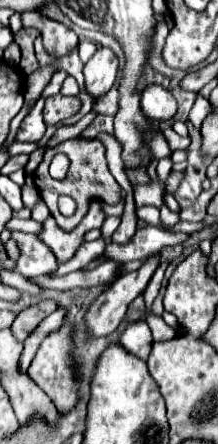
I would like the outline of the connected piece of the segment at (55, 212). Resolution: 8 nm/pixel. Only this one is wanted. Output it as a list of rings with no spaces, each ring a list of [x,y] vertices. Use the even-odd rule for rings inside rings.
[[[75,137],[75,139],[67,139],[67,141],[63,141],[63,143],[59,143],[59,145],[53,147],[53,149],[47,149],[45,155],[43,155],[43,161],[39,163],[39,167],[37,167],[37,171],[35,171],[35,185],[37,185],[39,195],[41,195],[43,201],[47,203],[51,215],[55,217],[57,225],[59,225],[63,231],[73,231],[73,229],[81,223],[81,219],[85,217],[87,207],[91,205],[93,199],[99,199],[99,201],[103,201],[103,203],[107,203],[107,205],[115,205],[115,203],[119,203],[119,199],[121,199],[121,187],[117,185],[117,181],[113,179],[113,175],[111,175],[109,169],[107,169],[105,147],[103,147],[103,143],[101,143],[99,139]],[[57,153],[65,153],[65,155],[69,157],[69,161],[71,161],[69,171],[67,171],[67,179],[63,179],[63,181],[51,179],[51,175],[49,175],[49,171],[47,171],[47,169],[49,169],[49,163],[51,163],[51,159],[53,159],[53,155],[57,155]],[[59,195],[69,195],[69,197],[75,199],[75,203],[77,203],[77,213],[75,213],[73,217],[61,217],[61,213],[59,213],[59,209],[57,209],[57,199],[59,199]]]

